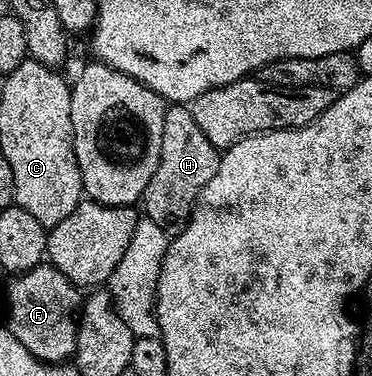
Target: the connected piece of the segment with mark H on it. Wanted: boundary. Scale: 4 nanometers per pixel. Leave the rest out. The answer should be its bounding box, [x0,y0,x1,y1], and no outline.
[140,106,221,237]

